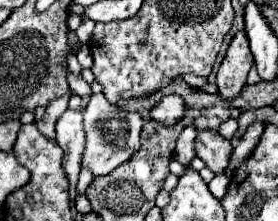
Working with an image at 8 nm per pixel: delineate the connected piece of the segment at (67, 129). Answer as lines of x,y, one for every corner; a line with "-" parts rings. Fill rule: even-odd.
67,110
59,116
55,124
55,140
65,150
63,166
71,184
71,200
75,200
75,186
77,186
79,164
81,164
81,146
85,144
81,118
83,118
81,110

